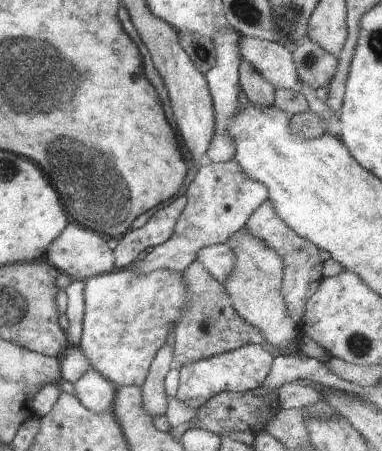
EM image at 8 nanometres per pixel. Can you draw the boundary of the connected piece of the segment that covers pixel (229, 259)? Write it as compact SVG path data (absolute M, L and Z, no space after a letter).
M214 244L203 247L197 255L204 267L223 284L232 273L237 257L233 249L227 244Z

